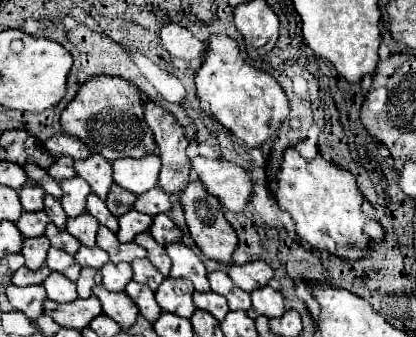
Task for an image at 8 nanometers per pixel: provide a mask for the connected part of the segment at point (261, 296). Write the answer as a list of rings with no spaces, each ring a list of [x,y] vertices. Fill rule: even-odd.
[[[270,285],[262,287],[262,289],[254,289],[252,293],[252,307],[250,311],[246,311],[252,319],[260,317],[260,315],[266,315],[266,317],[282,317],[282,313],[286,311],[284,309],[284,297],[280,291],[272,289]]]

